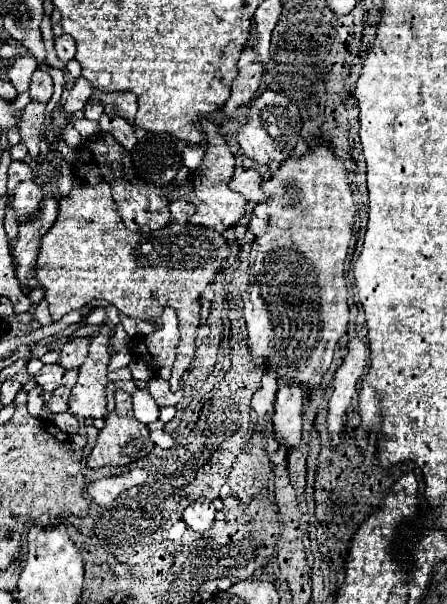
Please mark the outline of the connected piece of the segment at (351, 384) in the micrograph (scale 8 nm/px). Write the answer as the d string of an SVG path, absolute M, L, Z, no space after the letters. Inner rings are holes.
M352 337L348 341L348 353L334 375L334 393L330 397L328 407L328 429L332 435L332 445L340 443L340 431L344 427L346 409L356 393L356 383L364 373L364 365L368 359L368 349L360 337Z

